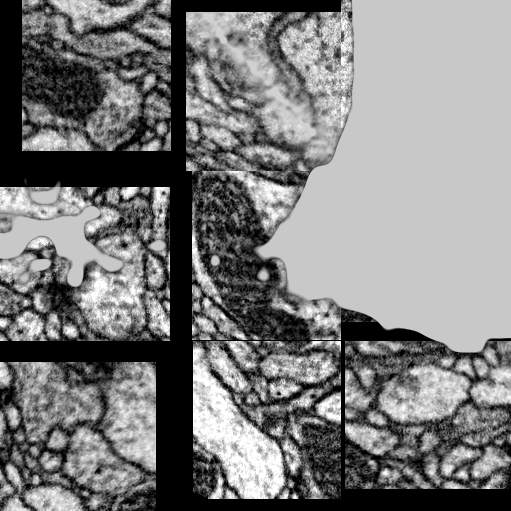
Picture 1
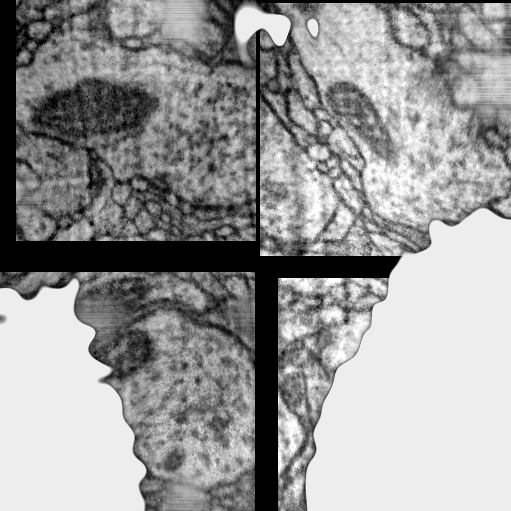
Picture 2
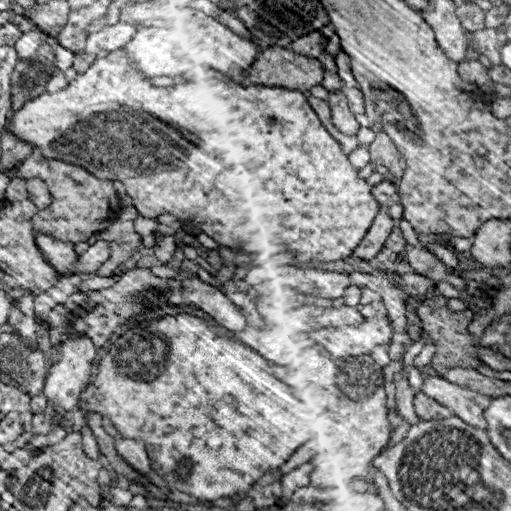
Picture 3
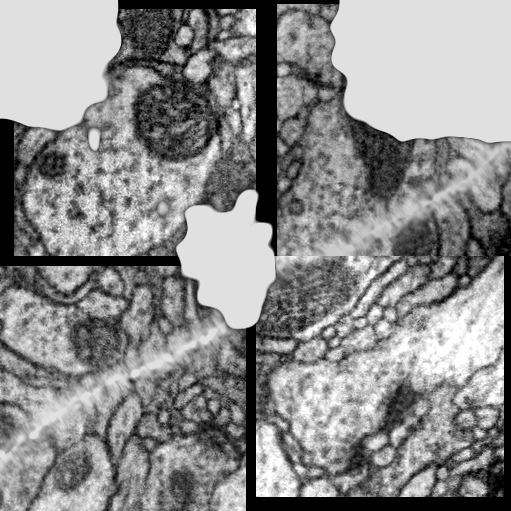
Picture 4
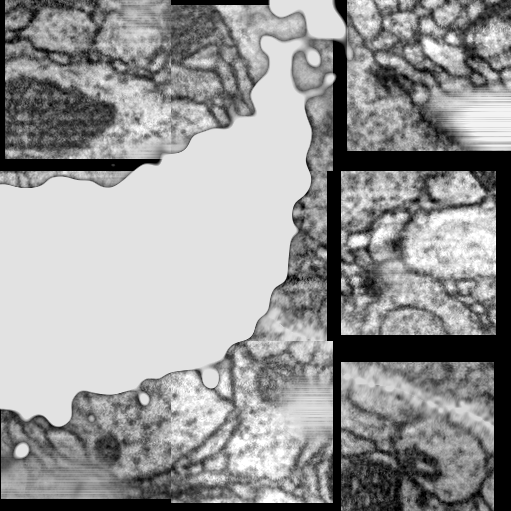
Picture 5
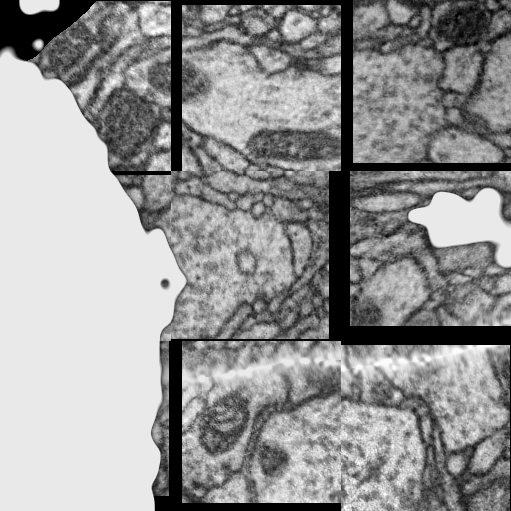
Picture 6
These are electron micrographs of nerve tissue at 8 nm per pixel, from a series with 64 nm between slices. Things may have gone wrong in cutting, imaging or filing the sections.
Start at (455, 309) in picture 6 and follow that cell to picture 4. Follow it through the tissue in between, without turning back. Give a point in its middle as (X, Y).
(66, 427)

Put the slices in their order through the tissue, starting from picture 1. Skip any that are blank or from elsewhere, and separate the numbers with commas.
1, 4, 5, 3, 2, 6

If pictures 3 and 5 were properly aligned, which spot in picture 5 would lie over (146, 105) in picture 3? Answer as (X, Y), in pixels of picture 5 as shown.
(52, 84)

